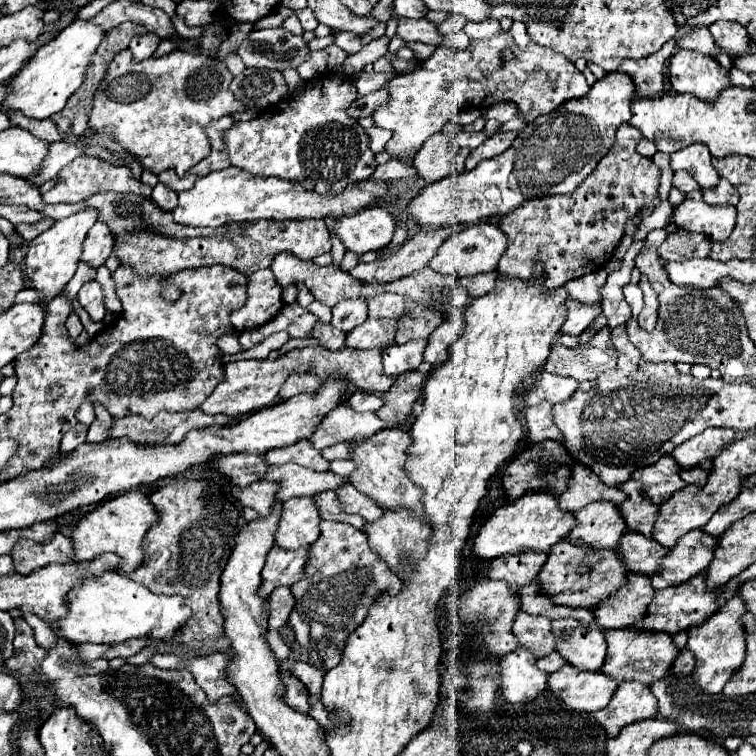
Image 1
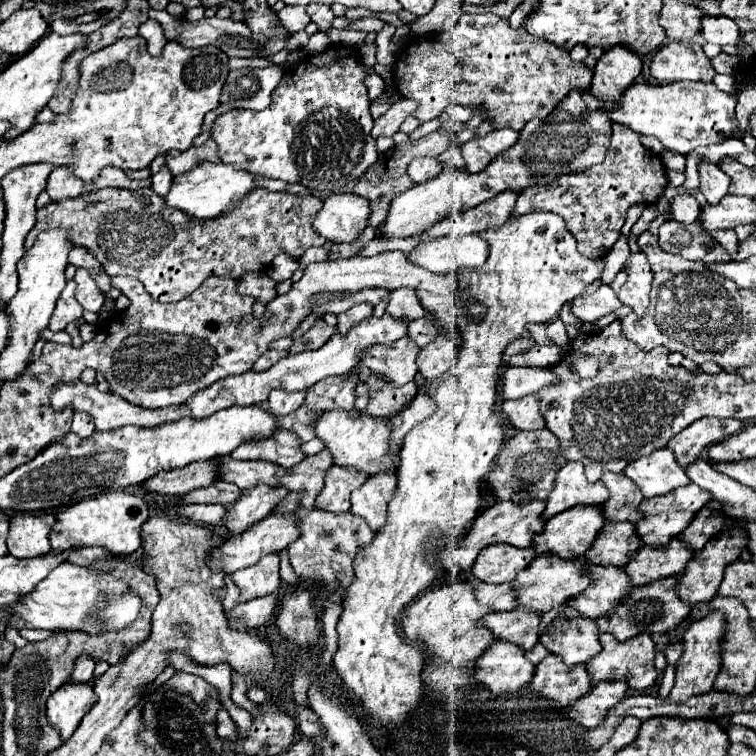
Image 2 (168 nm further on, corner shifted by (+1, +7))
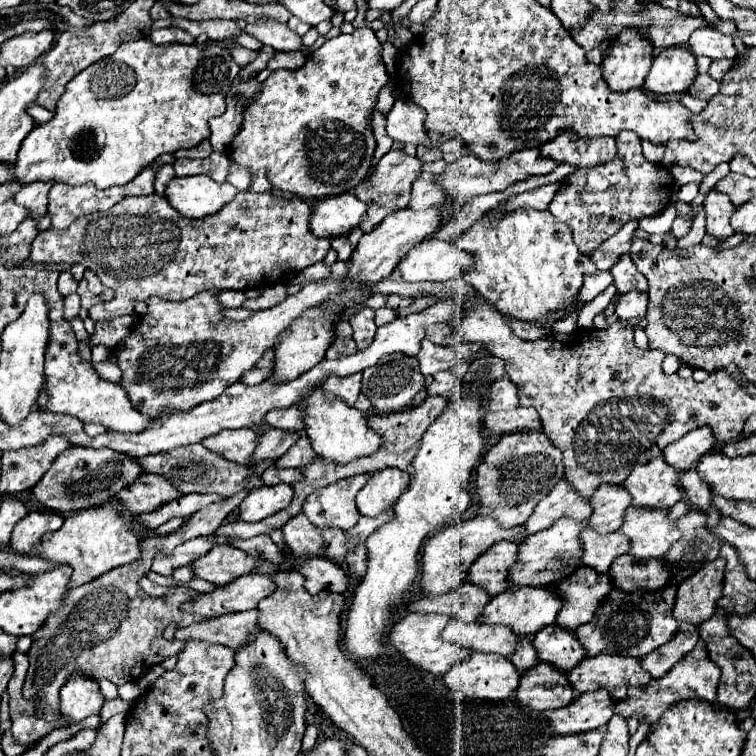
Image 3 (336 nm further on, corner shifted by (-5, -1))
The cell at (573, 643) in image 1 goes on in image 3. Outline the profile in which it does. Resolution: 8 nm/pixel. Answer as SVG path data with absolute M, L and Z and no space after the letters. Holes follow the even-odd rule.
M558 624L546 626L544 630L536 632L532 646L536 646L536 652L540 654L542 662L548 662L562 672L568 672L586 658L586 650L580 646L574 634L560 628Z

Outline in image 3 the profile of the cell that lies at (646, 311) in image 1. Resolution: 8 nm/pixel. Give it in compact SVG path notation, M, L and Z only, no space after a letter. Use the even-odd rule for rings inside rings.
M622 254L618 258L618 262L610 268L610 274L614 278L614 286L620 294L626 294L630 290L648 290L648 282L646 278L638 272L638 268L634 266L632 258L628 254Z

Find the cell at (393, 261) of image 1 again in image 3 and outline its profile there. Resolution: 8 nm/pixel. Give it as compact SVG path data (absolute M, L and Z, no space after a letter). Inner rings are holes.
M560 182L540 186L540 188L534 188L530 192L524 192L524 194L516 194L508 202L508 210L514 210L518 206L530 206L534 210L544 210L544 208L548 208L552 198L556 196L556 190L560 190Z

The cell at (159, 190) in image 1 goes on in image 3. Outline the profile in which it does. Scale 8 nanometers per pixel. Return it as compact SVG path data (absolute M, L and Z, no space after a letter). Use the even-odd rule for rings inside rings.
M162 164L160 170L156 172L156 180L154 180L154 188L156 188L158 196L164 194L164 188L172 178L174 178L174 168L170 164Z

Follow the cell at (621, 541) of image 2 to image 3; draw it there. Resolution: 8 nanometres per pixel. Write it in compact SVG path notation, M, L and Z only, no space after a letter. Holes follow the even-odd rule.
M592 528L580 534L582 540L582 562L600 574L606 574L612 560L628 552L628 538L622 532L598 534Z

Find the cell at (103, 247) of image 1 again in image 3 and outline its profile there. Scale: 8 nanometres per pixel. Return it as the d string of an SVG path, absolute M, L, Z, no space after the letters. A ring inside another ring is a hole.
M86 270L86 272L84 272L84 278L88 280L88 288L90 288L90 292L94 292L96 296L104 296L104 292L108 292L108 290L100 284L100 280L98 280L98 276L96 276L94 272Z

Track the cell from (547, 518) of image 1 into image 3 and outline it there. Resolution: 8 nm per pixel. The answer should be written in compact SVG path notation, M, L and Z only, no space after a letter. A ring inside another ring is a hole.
M476 516L472 520L464 520L456 526L448 526L444 530L440 530L438 534L434 534L426 542L426 546L422 550L422 558L420 558L422 570L420 570L420 584L418 586L420 586L422 594L424 596L438 596L438 594L448 594L450 590L458 588L466 580L466 574L468 574L472 562L498 540L522 542L524 540L522 526L504 530L496 522L492 522L492 518Z

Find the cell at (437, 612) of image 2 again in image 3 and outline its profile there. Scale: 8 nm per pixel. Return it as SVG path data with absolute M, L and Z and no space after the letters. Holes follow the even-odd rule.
M408 614L392 626L392 630L388 634L388 644L394 646L398 650L398 654L404 656L412 666L416 666L424 672L442 676L444 672L450 670L450 666L454 662L460 662L464 656L470 654L466 650L460 650L456 644L446 644L440 640L440 632L448 624L448 620L450 620L450 616L442 616L442 614Z

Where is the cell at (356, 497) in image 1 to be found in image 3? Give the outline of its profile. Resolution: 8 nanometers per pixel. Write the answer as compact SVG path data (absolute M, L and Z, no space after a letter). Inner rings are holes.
M356 474L354 478L344 478L332 486L314 490L306 498L302 512L312 524L320 528L336 526L342 530L350 530L358 524L360 518L354 498L366 482L368 474Z

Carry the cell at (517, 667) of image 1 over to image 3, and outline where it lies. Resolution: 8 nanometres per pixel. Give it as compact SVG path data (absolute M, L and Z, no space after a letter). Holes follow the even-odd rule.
M470 654L464 662L456 662L444 676L444 684L452 692L460 692L468 700L504 700L512 696L520 682L520 670L500 654Z

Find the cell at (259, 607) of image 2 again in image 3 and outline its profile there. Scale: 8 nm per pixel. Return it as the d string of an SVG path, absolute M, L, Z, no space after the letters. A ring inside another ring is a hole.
M248 610L248 612L224 614L220 618L178 628L174 640L204 640L238 650L242 644L248 642L248 634L256 630L258 630L258 610Z

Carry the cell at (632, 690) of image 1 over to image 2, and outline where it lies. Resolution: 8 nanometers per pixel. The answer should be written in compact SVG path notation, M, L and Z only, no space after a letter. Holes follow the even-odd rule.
M598 682L592 692L566 708L568 716L586 728L598 728L602 726L608 710L626 700L628 690L630 686L626 686L626 682Z

